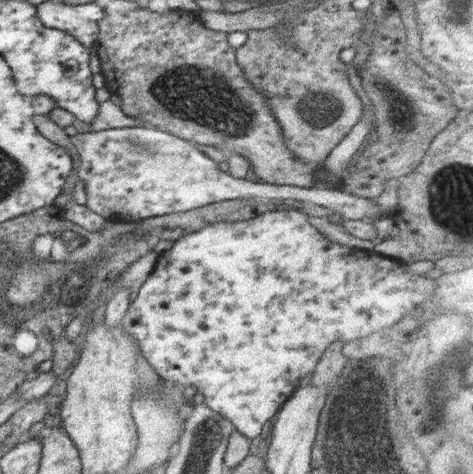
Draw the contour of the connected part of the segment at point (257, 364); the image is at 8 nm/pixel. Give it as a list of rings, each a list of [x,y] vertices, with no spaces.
[[[272,207],[271,211],[267,211],[254,216],[254,218],[244,220],[244,222],[234,220],[228,220],[228,222],[216,222],[216,224],[210,224],[210,226],[205,226],[200,230],[194,231],[194,233],[187,234],[182,238],[179,238],[173,242],[174,245],[169,250],[166,250],[159,255],[155,268],[146,279],[146,282],[144,282],[140,287],[134,301],[129,304],[127,313],[124,315],[124,319],[122,320],[124,331],[126,331],[126,334],[130,335],[130,337],[136,341],[138,348],[140,348],[140,353],[142,354],[142,357],[144,357],[144,361],[148,362],[148,365],[158,373],[161,378],[170,380],[170,383],[174,383],[174,385],[178,385],[178,387],[183,389],[188,388],[188,386],[194,386],[198,393],[204,395],[205,403],[208,408],[211,408],[218,414],[225,416],[235,426],[236,431],[241,432],[249,439],[256,438],[256,436],[262,432],[264,424],[266,424],[266,422],[268,422],[268,420],[270,420],[270,418],[272,418],[272,416],[282,408],[284,403],[288,401],[288,398],[292,397],[293,394],[297,392],[300,380],[302,380],[302,378],[306,378],[308,374],[314,373],[316,365],[318,365],[320,359],[323,358],[324,351],[326,351],[335,341],[342,343],[350,342],[350,340],[352,340],[352,342],[354,342],[354,340],[358,340],[358,338],[366,338],[366,336],[370,336],[370,334],[374,334],[374,332],[380,332],[382,328],[390,328],[390,326],[394,326],[394,324],[396,324],[396,322],[400,322],[408,312],[413,312],[417,306],[422,305],[427,301],[434,291],[433,282],[430,279],[426,279],[424,275],[412,275],[412,273],[408,273],[408,271],[406,271],[406,266],[402,263],[396,262],[391,258],[389,258],[389,260],[384,260],[383,255],[361,250],[354,246],[348,247],[346,245],[334,243],[331,241],[330,237],[320,233],[316,227],[308,223],[308,219],[309,216],[302,210],[298,210],[296,208]]]

